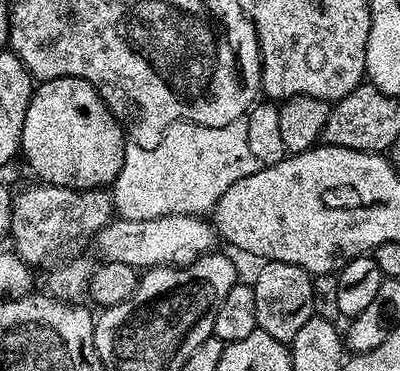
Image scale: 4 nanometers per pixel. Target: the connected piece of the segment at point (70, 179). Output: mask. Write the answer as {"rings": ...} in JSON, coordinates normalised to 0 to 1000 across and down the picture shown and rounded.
{"rings":[[[140,208],[85,237],[68,321],[58,321],[53,412],[110,496],[173,509],[280,501],[308,450],[315,388],[310,348],[228,224],[195,208]]]}

